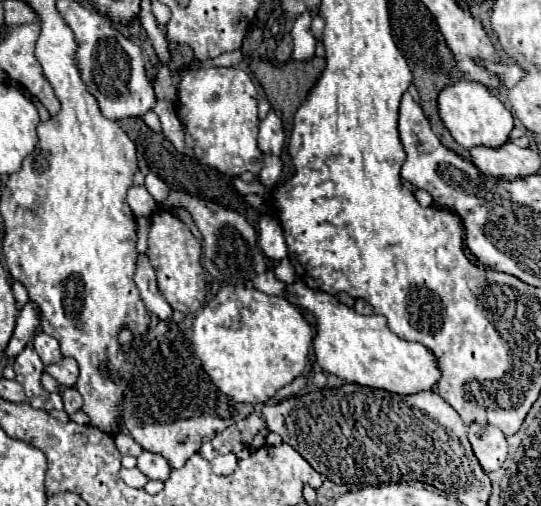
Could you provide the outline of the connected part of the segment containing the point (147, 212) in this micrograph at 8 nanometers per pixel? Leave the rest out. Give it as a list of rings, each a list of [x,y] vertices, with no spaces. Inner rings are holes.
[[[133,186],[127,194],[127,202],[129,202],[129,206],[137,218],[149,218],[157,210],[155,200],[151,198],[151,194],[147,192],[145,186]]]

